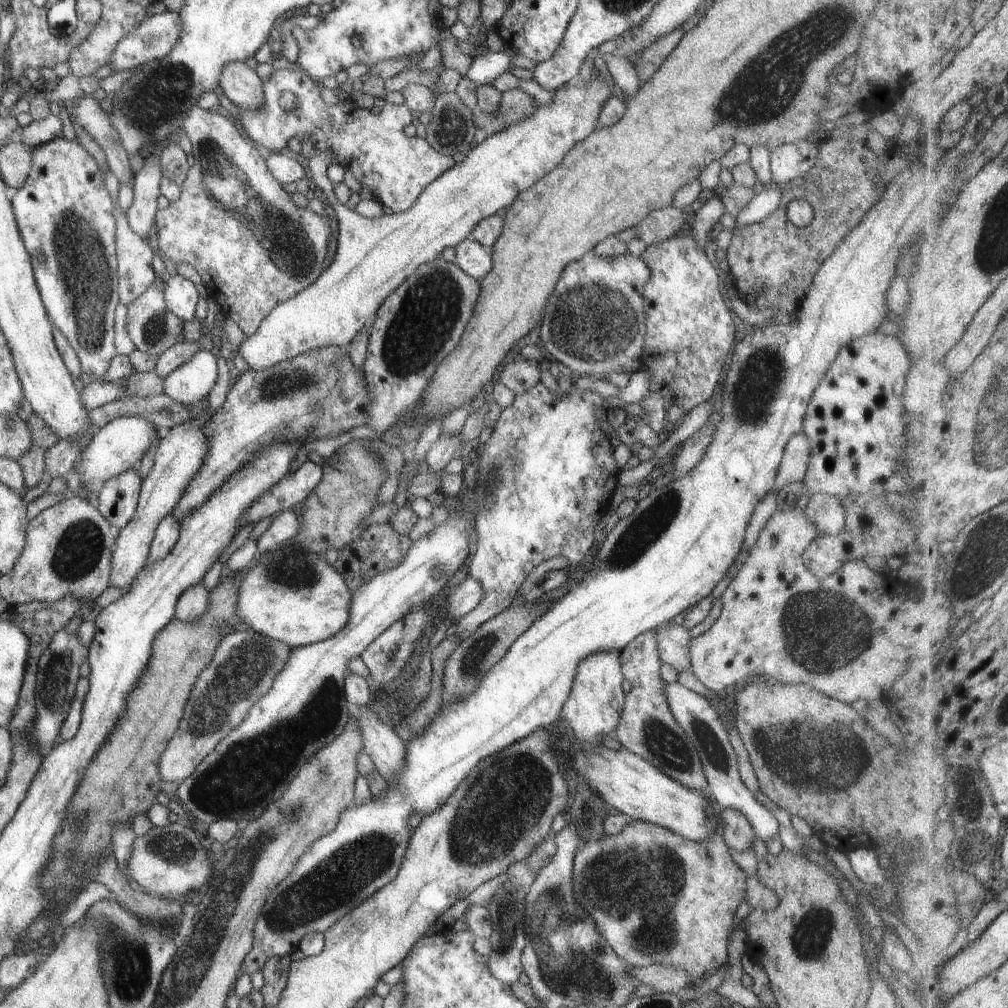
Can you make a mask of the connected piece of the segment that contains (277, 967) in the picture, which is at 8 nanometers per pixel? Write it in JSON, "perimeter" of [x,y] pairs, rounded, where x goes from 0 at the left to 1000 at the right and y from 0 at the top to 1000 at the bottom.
{"perimeter":[[[288,947],[269,948],[261,958],[262,976],[259,980],[264,999],[274,998],[285,975],[288,964]]]}

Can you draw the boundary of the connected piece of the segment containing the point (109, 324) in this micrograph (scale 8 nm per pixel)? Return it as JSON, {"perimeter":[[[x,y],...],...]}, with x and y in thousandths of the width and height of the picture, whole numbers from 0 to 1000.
{"perimeter":[[[63,135],[53,137],[34,147],[32,169],[24,185],[17,188],[12,197],[49,315],[71,342],[81,367],[95,376],[102,375],[109,357],[117,351],[113,344],[113,308],[118,301],[114,214],[98,166],[93,156],[75,140],[65,139]]]}

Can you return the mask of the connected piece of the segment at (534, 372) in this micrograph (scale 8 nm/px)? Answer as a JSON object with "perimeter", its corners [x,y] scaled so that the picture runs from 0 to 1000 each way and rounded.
{"perimeter":[[[514,354],[514,357],[500,363],[496,369],[495,379],[508,389],[518,391],[536,379],[536,369],[537,366],[533,363],[532,358]]]}

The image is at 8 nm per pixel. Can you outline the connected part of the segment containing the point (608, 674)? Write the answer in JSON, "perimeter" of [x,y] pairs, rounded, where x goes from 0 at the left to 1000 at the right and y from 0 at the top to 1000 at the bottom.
{"perimeter":[[[591,646],[577,653],[571,662],[565,688],[557,702],[556,708],[567,720],[571,736],[577,741],[597,739],[595,733],[601,728],[608,728],[619,702],[621,689],[617,684],[620,671],[615,655],[616,646]]]}

